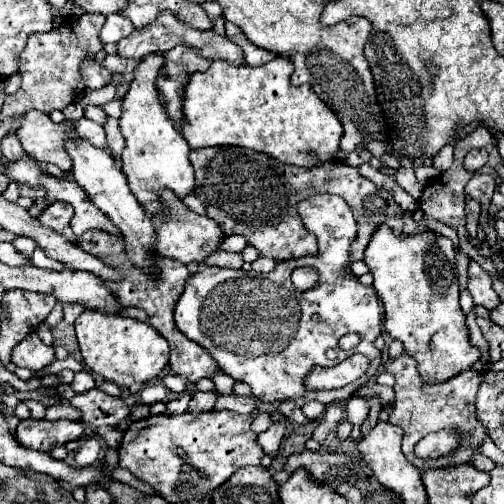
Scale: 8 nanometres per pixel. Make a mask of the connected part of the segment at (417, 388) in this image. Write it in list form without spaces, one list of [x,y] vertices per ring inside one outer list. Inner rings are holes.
[[[402,352],[398,358],[388,358],[384,362],[384,370],[396,376],[396,402],[394,402],[394,410],[390,414],[390,422],[400,426],[406,434],[402,440],[402,452],[406,454],[406,458],[416,466],[416,468],[444,468],[444,466],[454,466],[454,464],[464,464],[472,460],[472,454],[478,446],[478,442],[486,436],[486,428],[478,422],[476,418],[476,392],[478,386],[482,382],[480,372],[476,370],[466,370],[460,372],[456,376],[452,376],[452,380],[446,380],[442,384],[428,384],[422,380],[422,376],[418,376],[418,364],[416,360],[412,360],[412,356],[408,356],[406,352]],[[446,428],[454,428],[460,436],[460,448],[448,456],[440,456],[436,460],[420,460],[414,454],[414,446],[430,432],[440,432]]]

